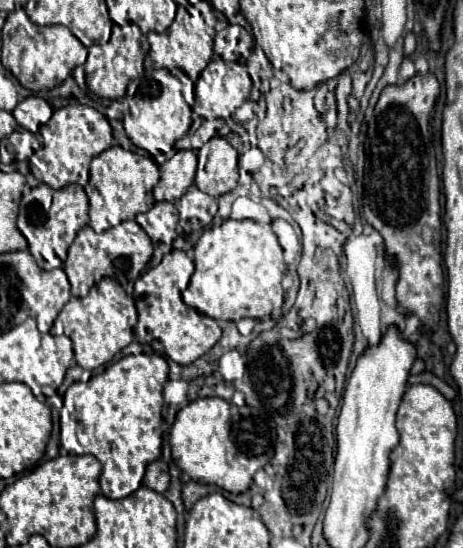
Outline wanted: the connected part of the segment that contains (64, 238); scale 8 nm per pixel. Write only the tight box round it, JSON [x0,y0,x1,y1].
[18,183,89,271]

